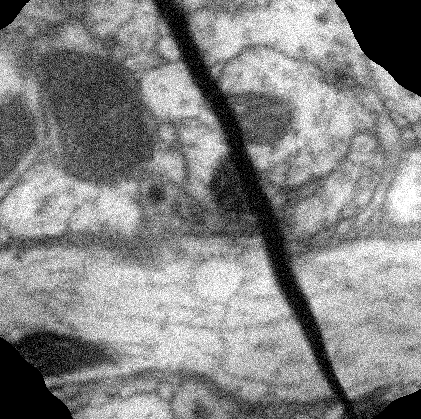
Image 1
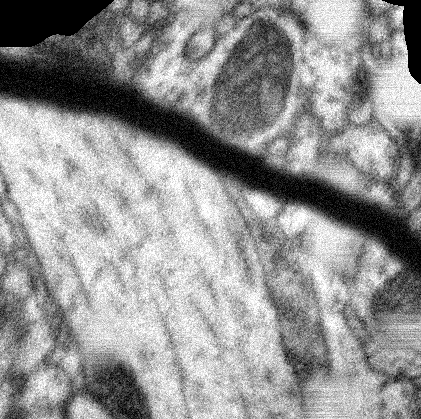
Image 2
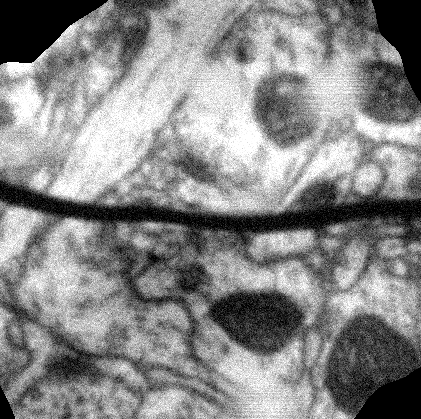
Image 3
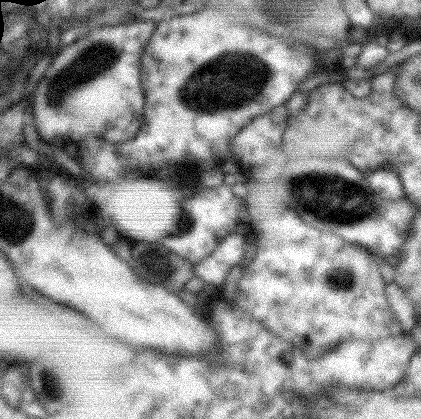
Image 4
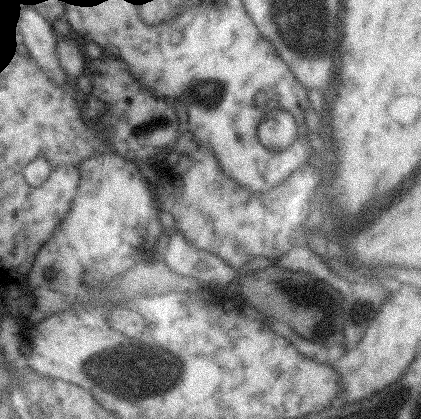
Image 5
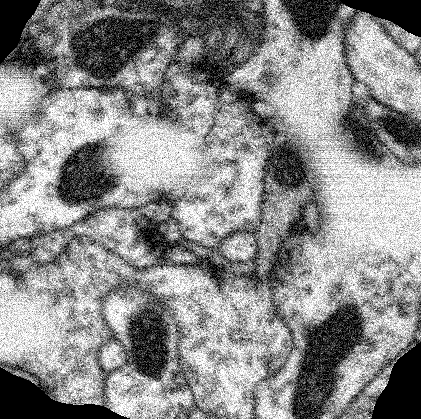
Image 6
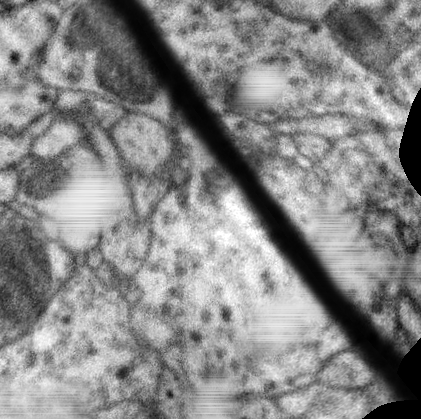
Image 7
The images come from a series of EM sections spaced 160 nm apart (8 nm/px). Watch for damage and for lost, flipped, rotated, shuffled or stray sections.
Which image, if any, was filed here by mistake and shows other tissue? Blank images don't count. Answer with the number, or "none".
7

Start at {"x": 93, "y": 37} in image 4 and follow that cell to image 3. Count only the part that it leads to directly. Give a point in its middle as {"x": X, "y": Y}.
{"x": 71, "y": 292}

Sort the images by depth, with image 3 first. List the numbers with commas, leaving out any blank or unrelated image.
3, 4, 6, 5, 1, 2

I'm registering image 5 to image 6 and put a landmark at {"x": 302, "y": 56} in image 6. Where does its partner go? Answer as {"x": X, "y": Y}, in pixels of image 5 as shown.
{"x": 380, "y": 228}

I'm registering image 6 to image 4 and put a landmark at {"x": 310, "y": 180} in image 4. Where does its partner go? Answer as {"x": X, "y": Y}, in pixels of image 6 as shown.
{"x": 138, "y": 285}

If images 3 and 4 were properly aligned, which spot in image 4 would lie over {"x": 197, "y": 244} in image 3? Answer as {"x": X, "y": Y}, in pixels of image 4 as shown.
{"x": 173, "y": 175}

